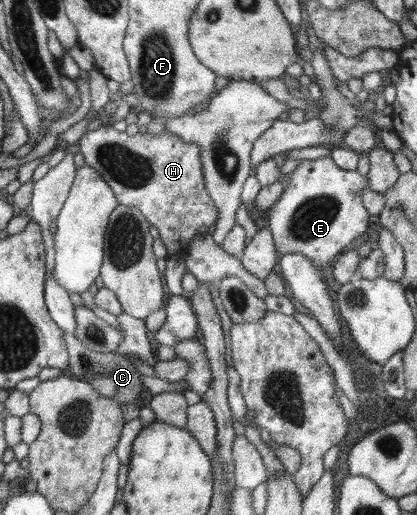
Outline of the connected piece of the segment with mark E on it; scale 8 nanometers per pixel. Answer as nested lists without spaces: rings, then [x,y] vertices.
[[[331,155],[303,162],[290,173],[290,182],[284,188],[281,197],[272,205],[269,213],[269,230],[277,253],[302,253],[309,261],[317,265],[334,262],[339,253],[351,242],[367,233],[371,221],[365,209],[362,193],[368,187],[368,179],[357,171],[344,171],[335,165]]]

